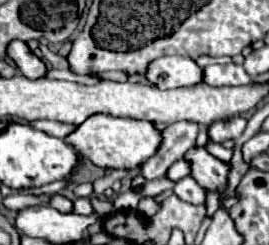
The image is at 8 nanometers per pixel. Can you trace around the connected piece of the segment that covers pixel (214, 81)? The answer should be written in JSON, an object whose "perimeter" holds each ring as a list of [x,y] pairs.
{"perimeter":[[[235,63],[209,65],[203,69],[203,73],[205,73],[205,83],[211,87],[237,87],[251,83],[251,77],[245,73],[245,69]]]}

